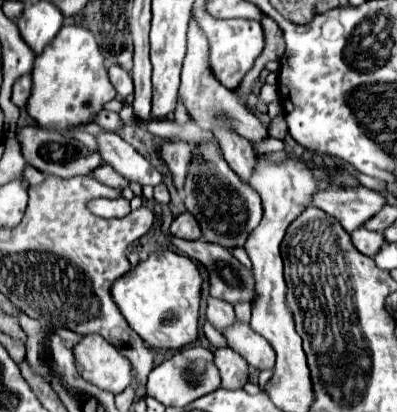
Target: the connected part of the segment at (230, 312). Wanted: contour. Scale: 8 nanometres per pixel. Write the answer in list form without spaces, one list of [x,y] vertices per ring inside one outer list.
[[[208,297],[208,307],[206,307],[206,317],[216,329],[224,329],[224,325],[232,325],[234,317],[234,307],[228,301]]]

